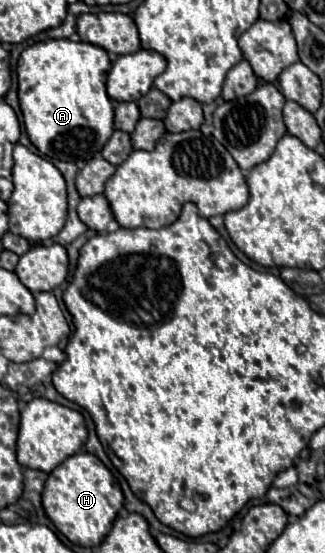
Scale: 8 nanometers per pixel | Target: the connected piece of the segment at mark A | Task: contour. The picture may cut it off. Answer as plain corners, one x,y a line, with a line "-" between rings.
45,40
25,48
17,62
17,96
23,112
23,124
31,144
51,160
91,160
101,156
101,148
113,134
113,102
107,96
105,80
111,60
99,46
71,40

